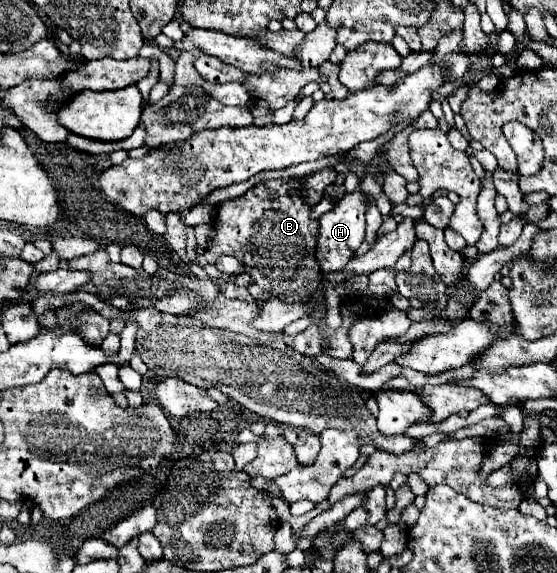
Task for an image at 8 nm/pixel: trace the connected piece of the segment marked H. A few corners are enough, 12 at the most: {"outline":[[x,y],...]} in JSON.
{"outline":[[356,187],[320,217],[316,259],[340,271],[364,241],[368,195]]}

